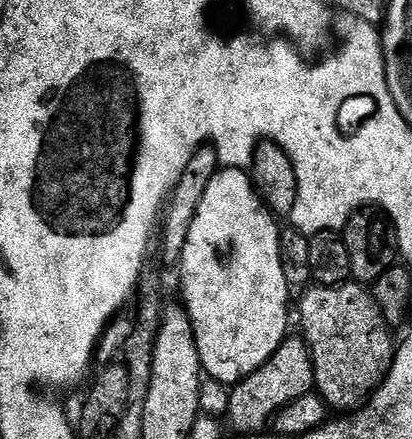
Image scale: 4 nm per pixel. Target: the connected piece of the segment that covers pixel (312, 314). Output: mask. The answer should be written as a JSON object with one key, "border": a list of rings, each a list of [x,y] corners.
{"border":[[[350,280],[341,286],[310,285],[305,295],[299,299],[301,306],[300,333],[309,345],[315,368],[315,390],[320,394],[330,411],[353,412],[365,405],[373,393],[381,386],[381,381],[389,375],[393,367],[395,341],[391,328],[385,322],[385,317],[379,312],[377,302],[372,293],[364,285]]]}

